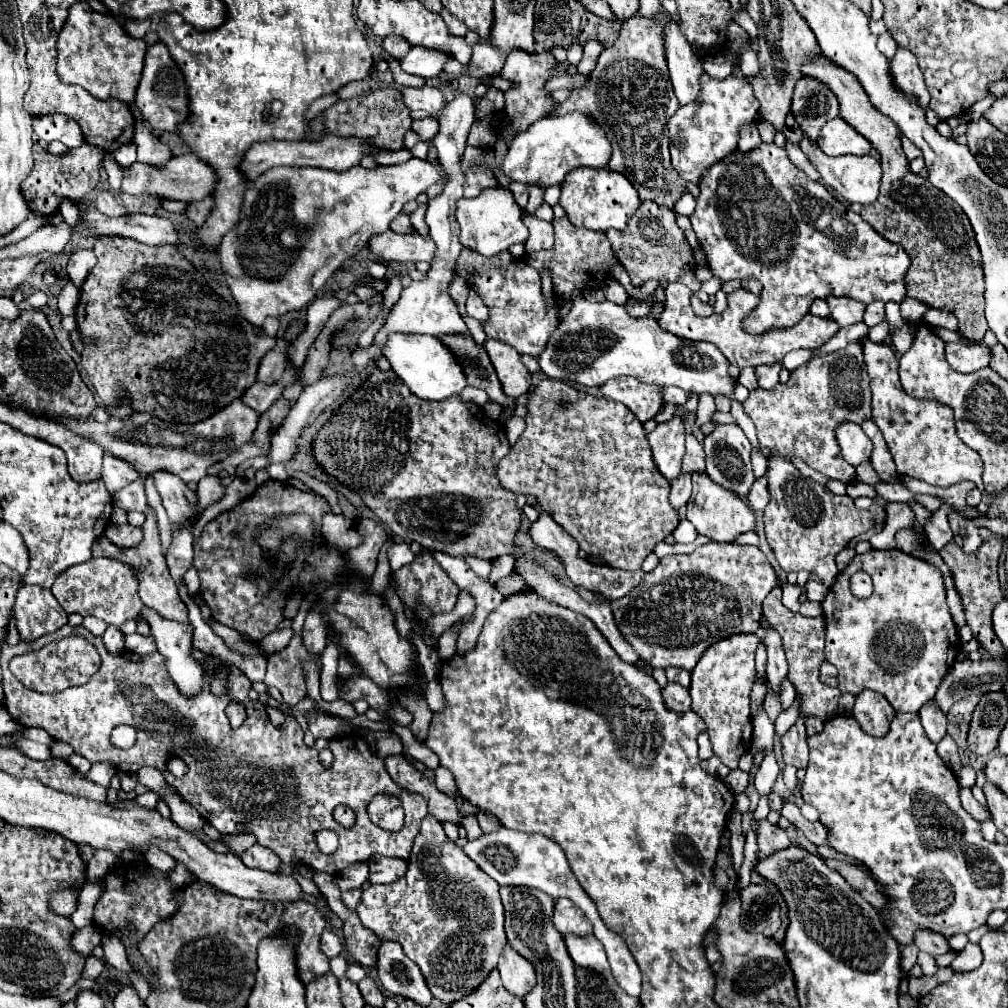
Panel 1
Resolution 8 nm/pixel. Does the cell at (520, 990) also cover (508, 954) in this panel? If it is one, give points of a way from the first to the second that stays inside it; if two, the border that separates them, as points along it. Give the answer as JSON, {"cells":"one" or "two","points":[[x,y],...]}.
{"cells":"one","points":[[515,972]]}

